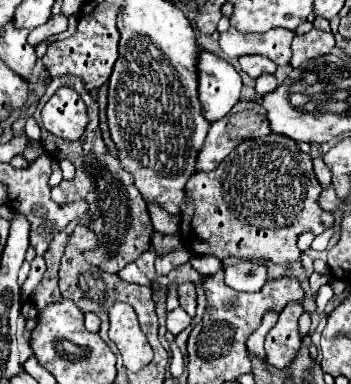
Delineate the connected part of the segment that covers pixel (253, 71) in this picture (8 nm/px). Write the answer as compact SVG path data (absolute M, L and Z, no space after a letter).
M244 55L238 59L240 67L244 73L248 73L252 79L258 79L262 73L274 73L276 71L276 63L270 61L268 57L260 57L260 55Z

